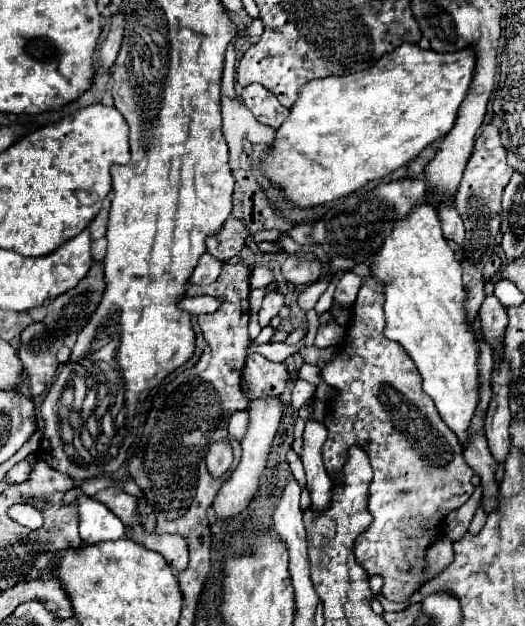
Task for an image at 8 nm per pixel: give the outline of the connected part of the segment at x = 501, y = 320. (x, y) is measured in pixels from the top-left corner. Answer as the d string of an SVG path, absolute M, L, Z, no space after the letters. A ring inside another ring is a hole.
M492 294L485 297L478 315L481 320L483 338L495 350L503 350L503 334L507 326L506 308Z

